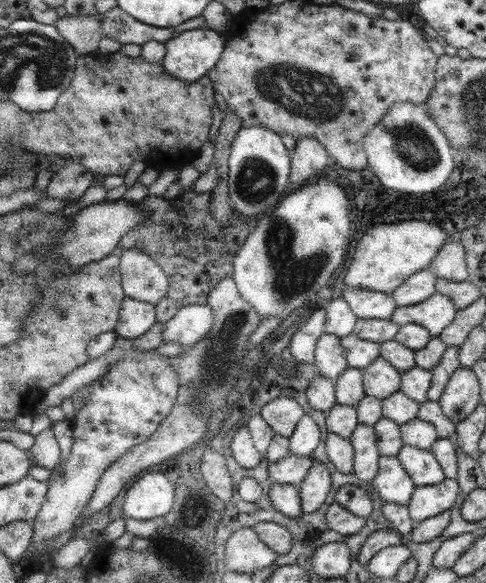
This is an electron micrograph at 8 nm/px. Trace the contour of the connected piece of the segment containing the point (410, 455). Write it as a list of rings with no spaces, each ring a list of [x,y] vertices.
[[[403,445],[396,459],[415,486],[437,485],[444,480],[444,473],[429,450]]]

